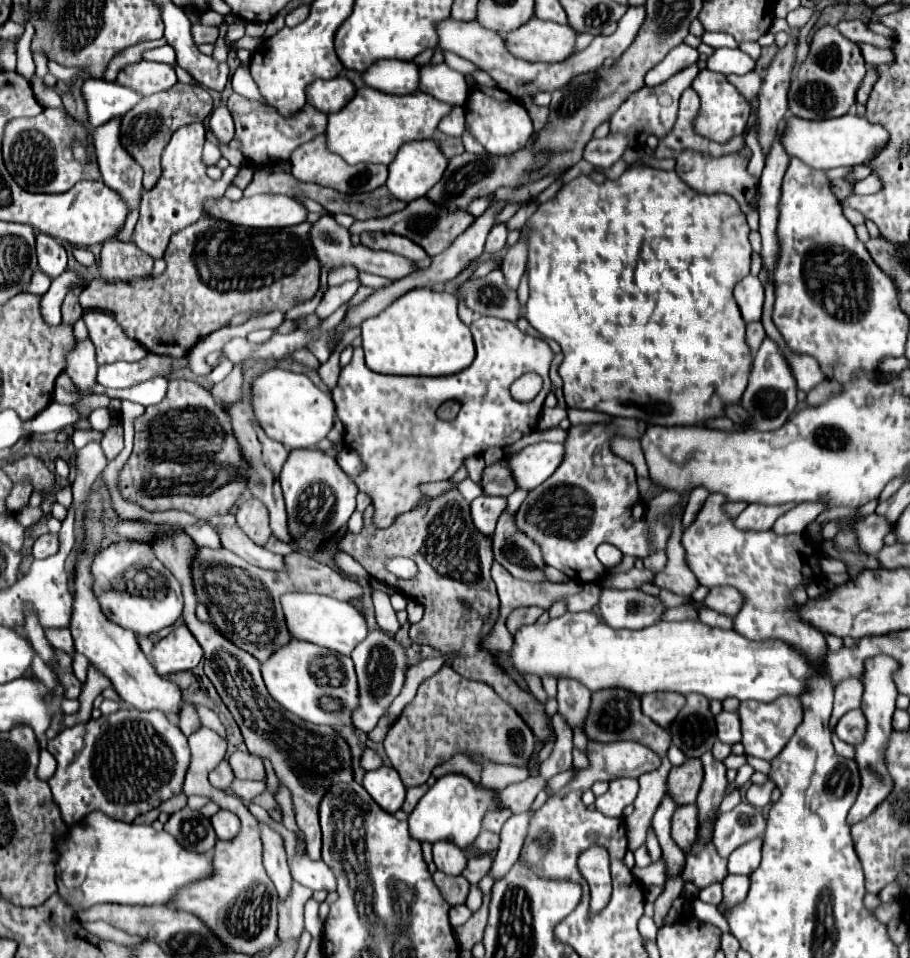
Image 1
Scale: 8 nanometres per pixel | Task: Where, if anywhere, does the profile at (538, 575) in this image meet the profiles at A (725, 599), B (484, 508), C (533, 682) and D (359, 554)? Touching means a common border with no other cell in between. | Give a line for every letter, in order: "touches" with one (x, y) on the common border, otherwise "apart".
A: apart
B: touches (497, 522)
C: apart
D: touches (491, 548)

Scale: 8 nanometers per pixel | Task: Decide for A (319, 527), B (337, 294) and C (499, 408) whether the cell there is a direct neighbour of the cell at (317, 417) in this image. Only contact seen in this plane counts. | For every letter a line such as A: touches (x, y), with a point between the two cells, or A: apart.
A: touches (301, 448)
B: apart
C: touches (334, 403)

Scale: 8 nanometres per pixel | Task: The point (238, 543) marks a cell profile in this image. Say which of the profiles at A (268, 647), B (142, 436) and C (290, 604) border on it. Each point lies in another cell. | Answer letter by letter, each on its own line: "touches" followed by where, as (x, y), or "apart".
A: touches (252, 563)
B: touches (219, 513)
C: apart

